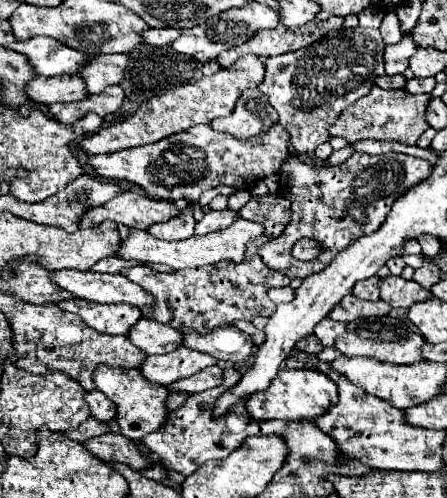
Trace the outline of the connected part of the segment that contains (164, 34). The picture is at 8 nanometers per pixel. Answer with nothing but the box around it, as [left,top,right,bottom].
[142,28,180,46]

